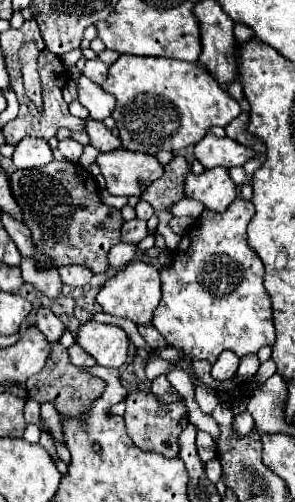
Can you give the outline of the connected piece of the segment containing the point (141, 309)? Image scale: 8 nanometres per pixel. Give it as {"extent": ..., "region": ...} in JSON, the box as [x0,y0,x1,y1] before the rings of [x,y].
{"extent":[96,260,162,324],"region":[[[136,260],[136,262],[130,262],[124,270],[116,272],[112,278],[108,278],[108,282],[100,288],[100,292],[96,296],[96,302],[102,306],[102,310],[106,314],[130,318],[136,324],[150,324],[160,298],[162,298],[162,290],[160,290],[158,268],[152,266],[150,262]]]}

